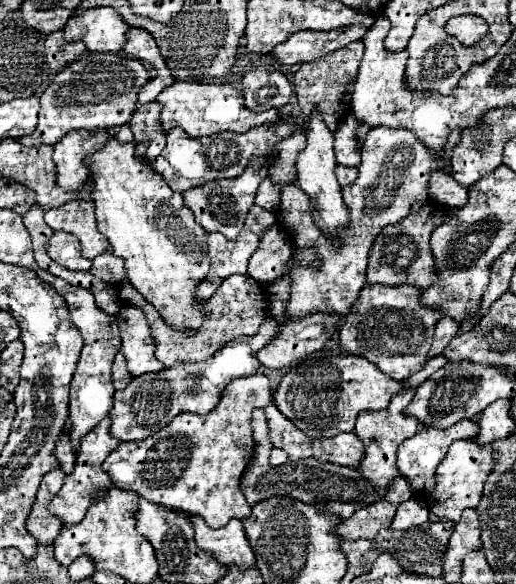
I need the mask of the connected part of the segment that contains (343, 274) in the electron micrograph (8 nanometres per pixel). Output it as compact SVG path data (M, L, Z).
M377 126L371 128L365 144L363 144L363 162L359 166L359 178L343 188L343 198L351 214L349 228L343 230L339 242L327 242L321 230L313 222L309 196L297 186L285 186L281 192L281 208L277 218L283 220L283 230L291 230L295 236L295 244L301 248L315 248L321 256L321 266L317 270L309 266L295 266L291 272L291 300L289 300L289 314L293 318L301 318L313 312L337 312L347 316L353 302L359 296L359 290L367 284L365 270L369 260L369 250L379 236L379 232L389 226L397 224L409 216L411 206L417 200L427 200L427 174L431 170L447 170L451 172L451 150L459 144L461 132L451 132L447 146L443 146L443 154L431 154L415 134L401 128L385 128Z

